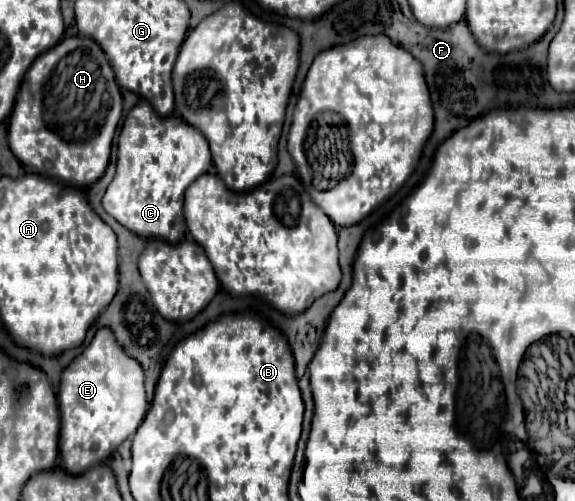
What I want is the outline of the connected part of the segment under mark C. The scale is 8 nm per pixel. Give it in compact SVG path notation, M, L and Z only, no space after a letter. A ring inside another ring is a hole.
M141 100L125 118L119 144L117 144L117 172L113 182L109 184L103 196L103 208L109 216L113 216L119 224L139 236L159 236L171 244L179 242L185 234L185 220L183 220L183 196L187 186L205 174L211 166L211 152L207 140L195 126L183 122L181 116L159 116L155 114L153 106L147 100Z

